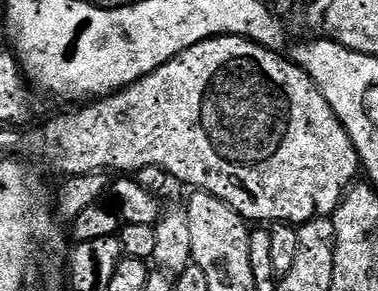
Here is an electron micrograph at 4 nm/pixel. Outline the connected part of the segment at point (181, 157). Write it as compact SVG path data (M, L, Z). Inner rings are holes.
M214 36L212 40L197 42L197 46L189 46L189 50L177 54L168 64L161 65L136 84L130 84L129 87L122 88L120 92L115 92L111 96L104 96L98 102L88 103L83 106L88 108L83 108L80 112L71 112L68 116L59 116L56 120L49 121L43 128L43 156L57 171L63 172L62 174L68 177L89 175L104 170L119 172L115 174L136 174L143 167L161 167L172 181L180 180L183 184L192 184L190 186L192 189L221 198L221 202L233 206L233 210L237 210L237 214L241 214L248 222L259 220L255 222L282 222L302 226L316 217L330 217L339 209L339 203L356 183L355 175L358 172L360 175L361 161L345 126L339 121L333 106L329 106L325 94L321 94L313 78L294 60L286 55L283 55L284 57L279 55L283 54L262 48L255 41L246 40L244 36Z

